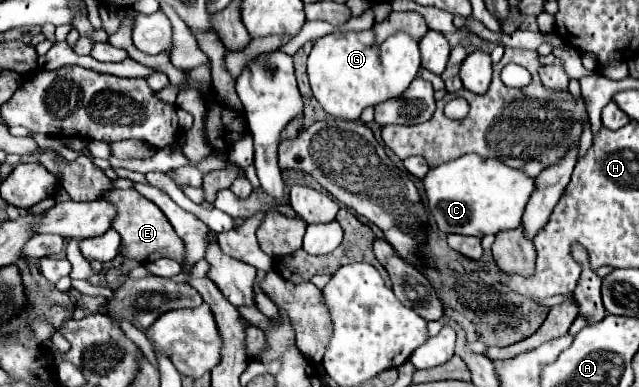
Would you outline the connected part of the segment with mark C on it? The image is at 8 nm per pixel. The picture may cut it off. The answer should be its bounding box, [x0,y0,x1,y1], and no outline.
[424,153,534,237]

